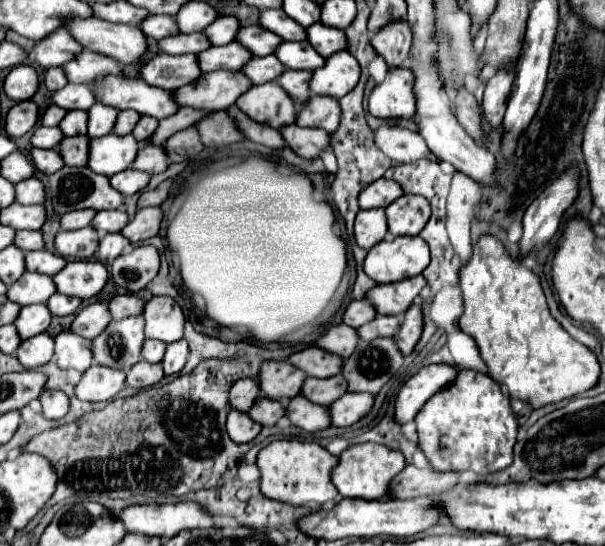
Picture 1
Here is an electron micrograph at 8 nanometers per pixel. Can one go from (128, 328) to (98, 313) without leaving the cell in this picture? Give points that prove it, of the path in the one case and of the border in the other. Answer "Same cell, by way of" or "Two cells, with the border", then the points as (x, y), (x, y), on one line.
Two cells, with the border (92, 340), (95, 339), (98, 335), (100, 335), (101, 332), (104, 332), (105, 328), (108, 327), (108, 325), (113, 320)

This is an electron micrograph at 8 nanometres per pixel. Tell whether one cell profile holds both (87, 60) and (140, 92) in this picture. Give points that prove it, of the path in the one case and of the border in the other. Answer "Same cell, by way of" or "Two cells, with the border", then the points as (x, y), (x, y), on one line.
Two cells, with the border (91, 86), (91, 84), (94, 84), (97, 80), (103, 79), (105, 76), (123, 75)

